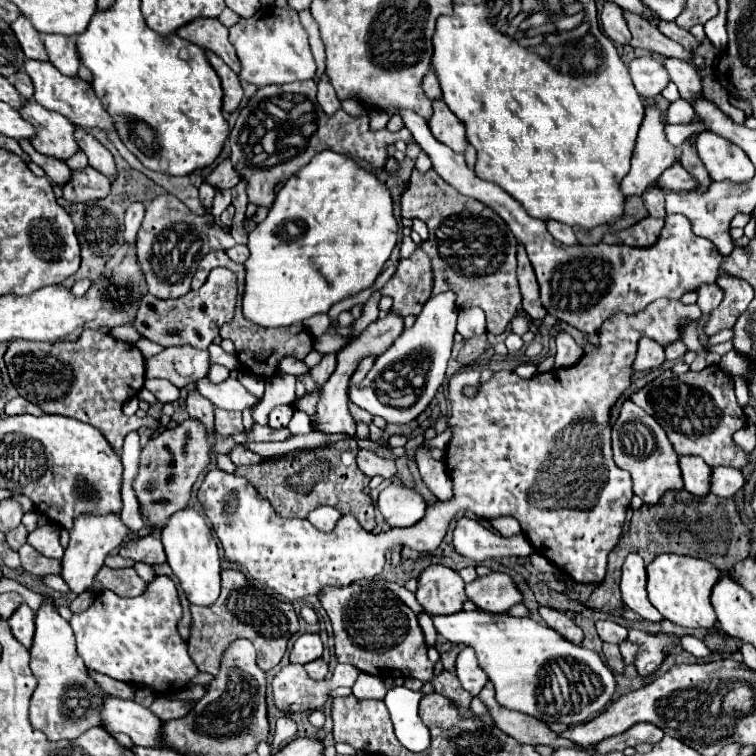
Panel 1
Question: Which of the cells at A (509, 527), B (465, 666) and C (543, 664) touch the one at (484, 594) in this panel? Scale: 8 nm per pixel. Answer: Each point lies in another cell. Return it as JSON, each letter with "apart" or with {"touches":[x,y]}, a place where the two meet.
{"A":"apart","B":"apart","C":{"touches":[492,611]}}

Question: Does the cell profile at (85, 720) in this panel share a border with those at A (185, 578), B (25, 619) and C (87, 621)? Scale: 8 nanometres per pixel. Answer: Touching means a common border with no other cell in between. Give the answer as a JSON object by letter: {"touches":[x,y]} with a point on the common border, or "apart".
{"A":"apart","B":{"touches":[34,629]},"C":{"touches":[76,644]}}

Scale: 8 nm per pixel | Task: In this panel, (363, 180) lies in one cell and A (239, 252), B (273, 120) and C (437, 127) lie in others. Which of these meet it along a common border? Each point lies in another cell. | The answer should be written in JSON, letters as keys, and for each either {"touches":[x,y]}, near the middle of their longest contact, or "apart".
{"A":{"touches":[248,253]},"B":{"touches":[305,167]},"C":"apart"}

